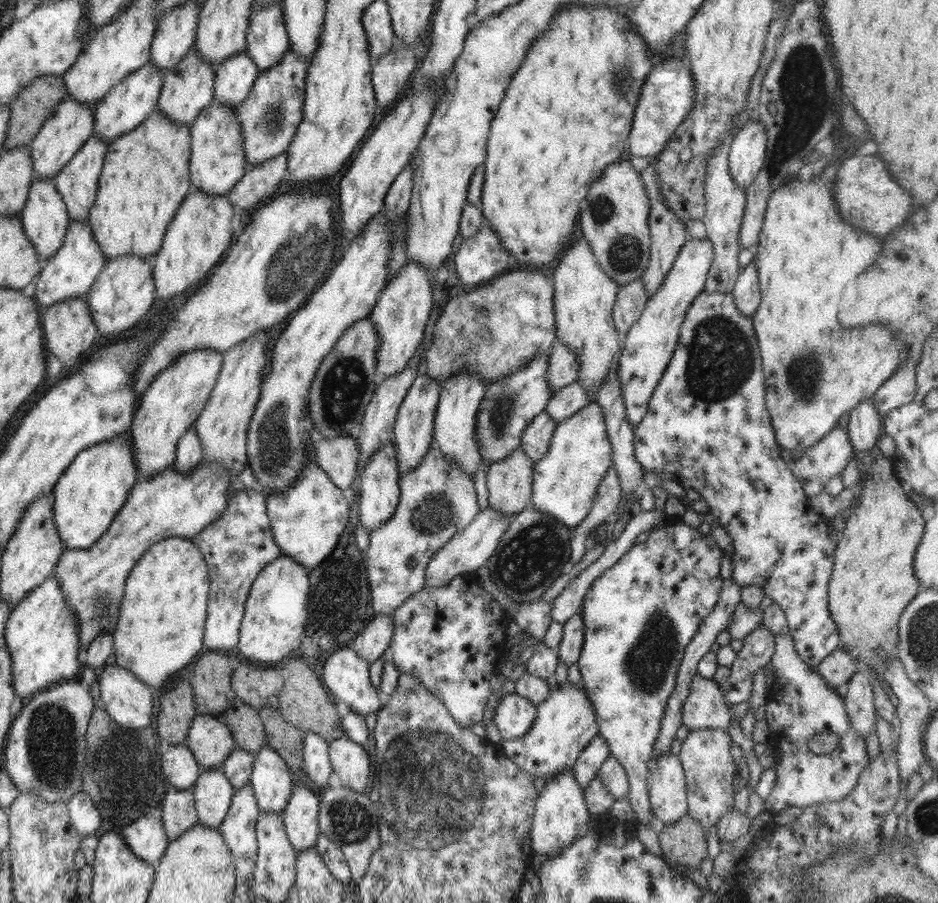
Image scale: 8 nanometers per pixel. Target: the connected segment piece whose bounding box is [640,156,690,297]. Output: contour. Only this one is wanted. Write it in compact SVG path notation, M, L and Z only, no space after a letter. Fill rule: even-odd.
M657 156L650 157L648 167L640 173L640 180L644 184L644 192L650 200L650 214L648 217L648 226L651 236L650 260L648 261L647 269L641 276L643 288L645 288L646 295L652 297L664 282L668 271L672 268L673 262L676 260L677 254L680 252L682 245L690 238L686 232L684 222L679 220L677 216L666 205L666 199L662 197L662 189L660 189L660 179L658 179L658 171L656 171L656 164L658 164Z

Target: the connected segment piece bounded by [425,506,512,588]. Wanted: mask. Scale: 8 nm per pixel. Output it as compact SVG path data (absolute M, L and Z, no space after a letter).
M489 506L480 511L465 529L459 530L450 540L437 550L426 565L426 587L438 588L449 583L454 577L472 575L495 553L504 531L509 527L512 517L506 516Z

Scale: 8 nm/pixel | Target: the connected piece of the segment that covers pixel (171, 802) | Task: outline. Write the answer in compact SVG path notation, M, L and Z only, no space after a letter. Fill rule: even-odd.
M169 788L160 807L164 830L169 842L176 840L189 828L199 824L192 788L182 791Z

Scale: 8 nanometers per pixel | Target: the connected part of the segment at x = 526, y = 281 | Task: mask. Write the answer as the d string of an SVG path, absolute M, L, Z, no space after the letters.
M526 268L501 275L495 280L470 287L466 294L450 300L438 318L431 345L426 349L426 373L438 383L443 383L451 374L467 370L477 374L486 384L512 374L524 367L536 355L544 354L557 340L555 335L554 289L539 269Z

